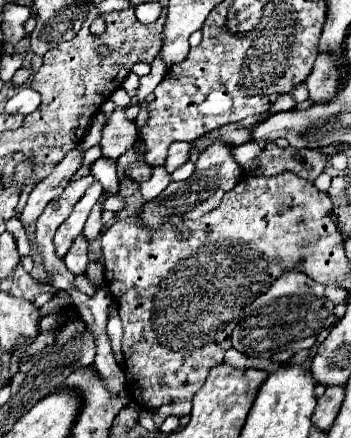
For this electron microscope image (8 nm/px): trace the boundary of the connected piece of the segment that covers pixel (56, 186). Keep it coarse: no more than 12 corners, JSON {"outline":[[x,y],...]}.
{"outline":[[73,150],[31,190],[19,222],[37,222],[65,190],[83,156]]}

